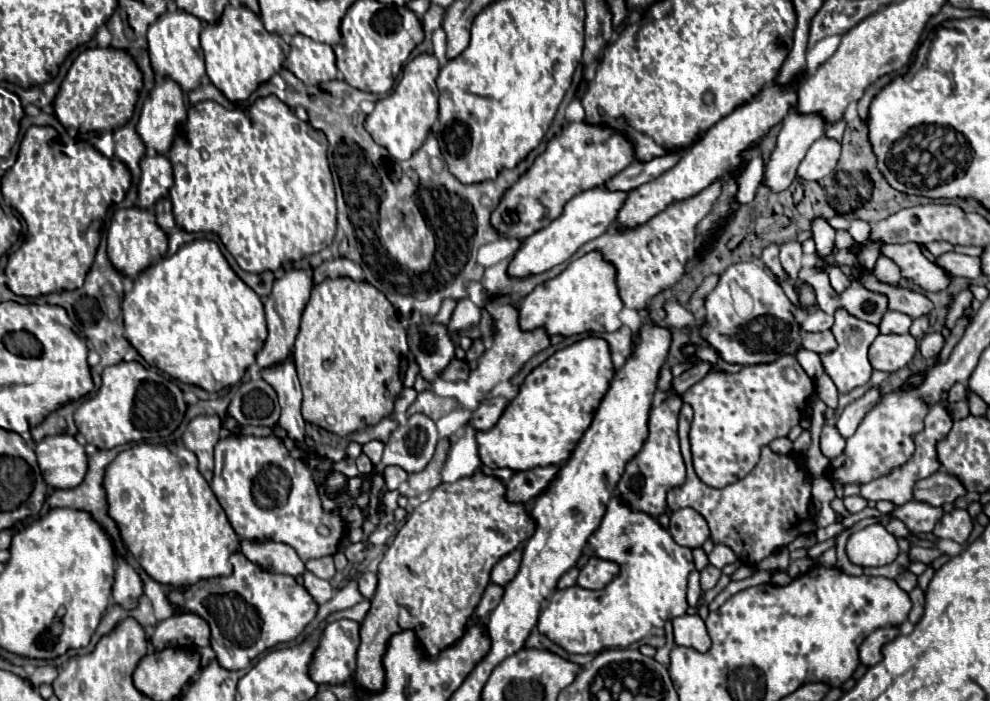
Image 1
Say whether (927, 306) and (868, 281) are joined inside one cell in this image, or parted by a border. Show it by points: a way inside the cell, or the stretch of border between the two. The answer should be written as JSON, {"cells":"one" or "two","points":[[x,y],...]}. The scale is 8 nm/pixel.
{"cells":"one","points":[[911,298],[898,293]]}

